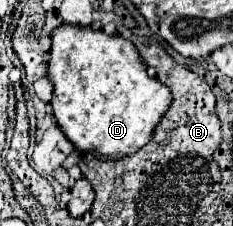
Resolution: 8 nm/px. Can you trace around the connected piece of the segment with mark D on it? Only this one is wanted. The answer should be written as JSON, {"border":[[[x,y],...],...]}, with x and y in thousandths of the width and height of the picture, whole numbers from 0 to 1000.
{"border":[[[262,111],[227,137],[219,173],[227,199],[210,226],[219,261],[202,314],[202,341],[236,376],[219,473],[245,553],[288,597],[288,615],[339,668],[382,668],[433,704],[519,704],[622,650],[648,624],[674,544],[734,465],[734,403],[717,376],[631,332],[631,305],[597,252],[588,208],[511,155],[468,164],[442,137],[408,137],[391,119],[348,111]]]}

